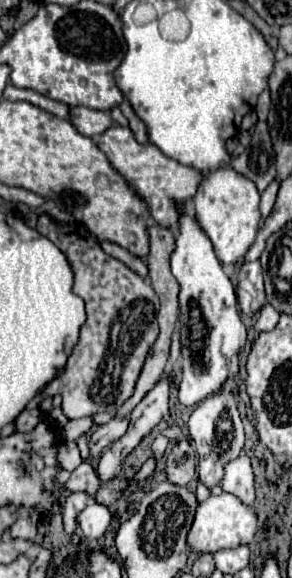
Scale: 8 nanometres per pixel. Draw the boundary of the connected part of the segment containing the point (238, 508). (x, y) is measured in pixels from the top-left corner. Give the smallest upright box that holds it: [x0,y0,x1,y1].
[187,494,257,554]

